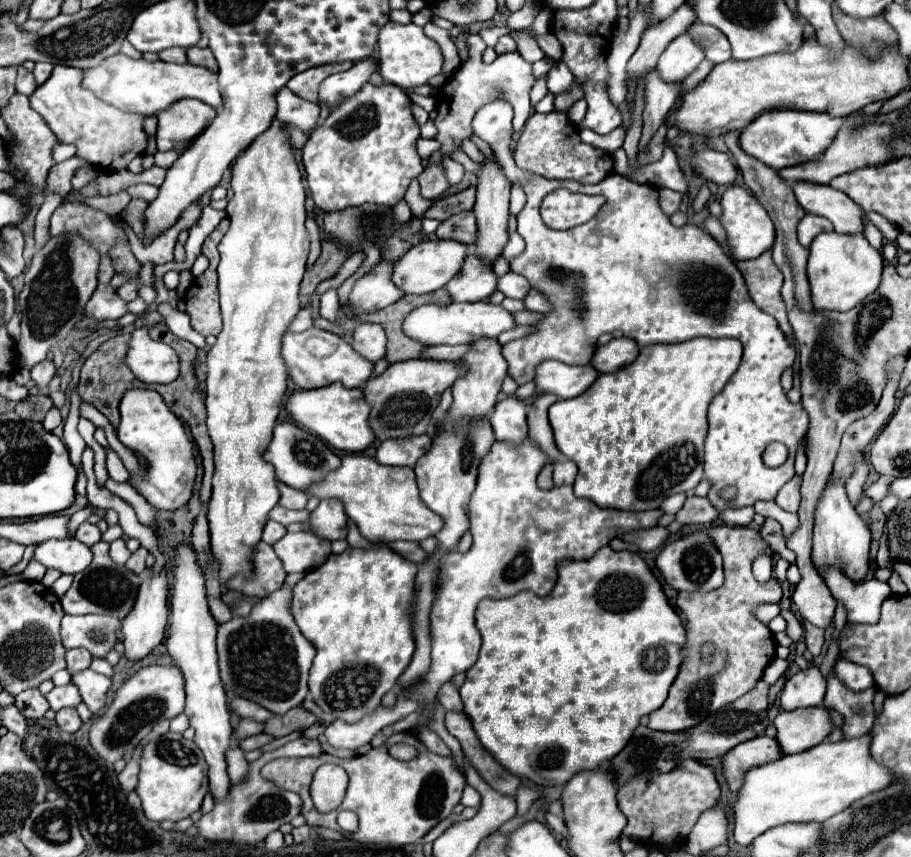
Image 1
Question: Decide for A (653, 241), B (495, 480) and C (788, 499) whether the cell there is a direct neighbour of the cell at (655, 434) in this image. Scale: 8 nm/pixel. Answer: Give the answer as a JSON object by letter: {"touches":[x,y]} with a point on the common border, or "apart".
{"A":{"touches":[719,393]},"B":{"touches":[618,508]},"C":"apart"}

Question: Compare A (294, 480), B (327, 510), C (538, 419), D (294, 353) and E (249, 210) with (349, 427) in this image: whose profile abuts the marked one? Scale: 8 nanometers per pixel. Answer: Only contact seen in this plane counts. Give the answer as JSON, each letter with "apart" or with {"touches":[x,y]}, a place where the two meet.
{"A":{"touches":[310,431]},"B":"apart","C":"apart","D":{"touches":[330,384]},"E":{"touches":[284,401]}}

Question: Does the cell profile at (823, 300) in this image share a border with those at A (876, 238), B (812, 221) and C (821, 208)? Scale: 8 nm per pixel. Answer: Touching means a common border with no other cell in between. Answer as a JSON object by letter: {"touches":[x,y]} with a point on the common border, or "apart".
{"A":{"touches":[870,243]},"B":{"touches":[818,234]},"C":{"touches":[847,233]}}

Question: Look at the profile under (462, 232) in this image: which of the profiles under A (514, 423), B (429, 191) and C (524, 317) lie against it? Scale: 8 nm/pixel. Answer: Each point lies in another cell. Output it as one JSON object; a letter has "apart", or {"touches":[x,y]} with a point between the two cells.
{"A":"apart","B":"apart","C":"apart"}

